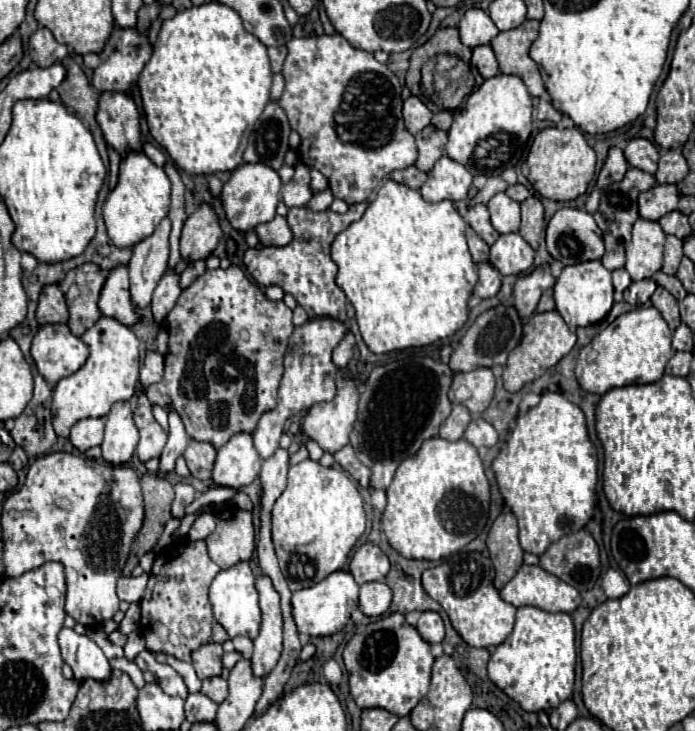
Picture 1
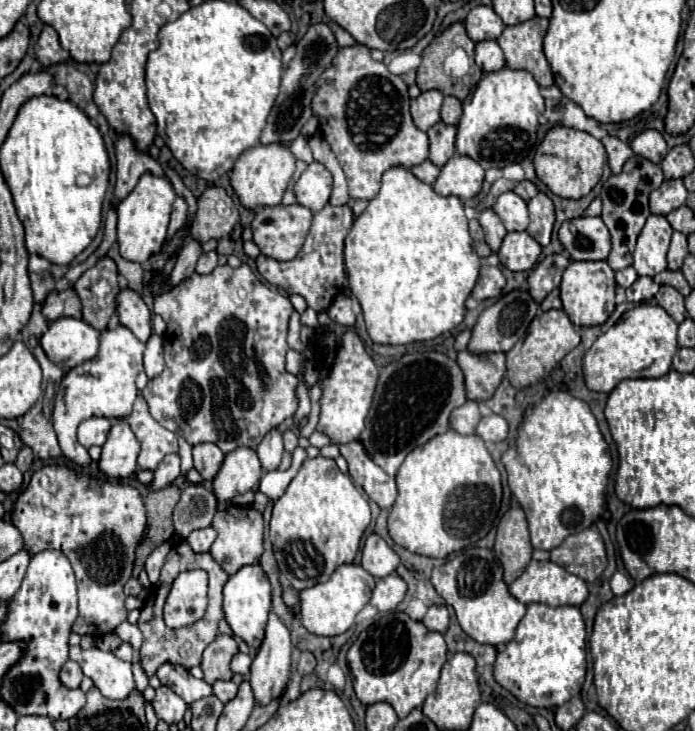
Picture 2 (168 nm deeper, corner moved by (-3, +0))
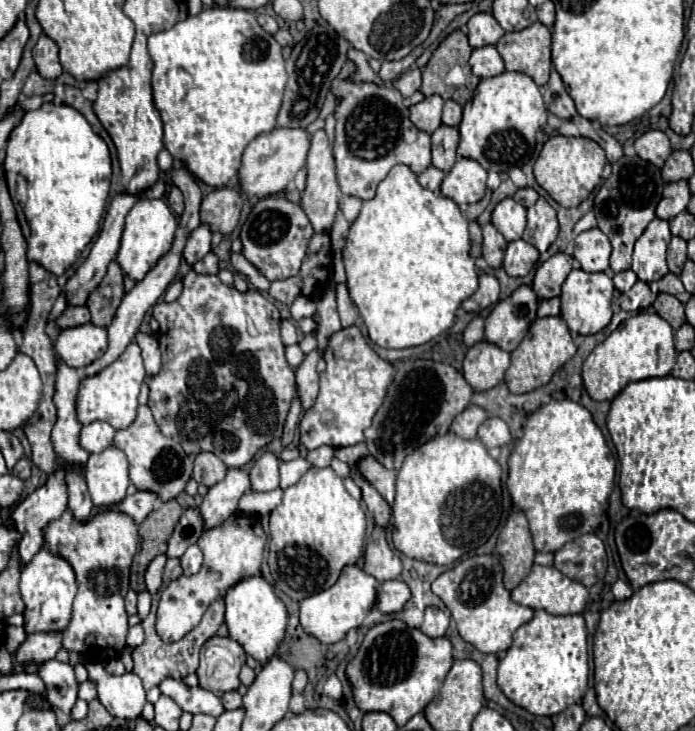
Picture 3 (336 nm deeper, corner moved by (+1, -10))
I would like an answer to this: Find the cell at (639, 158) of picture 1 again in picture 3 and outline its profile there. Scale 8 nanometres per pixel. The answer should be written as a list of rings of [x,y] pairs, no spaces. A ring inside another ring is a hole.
[[[647,131],[645,135],[641,135],[635,141],[635,153],[647,163],[651,163],[655,167],[663,167],[665,159],[671,155],[671,145],[669,145],[669,139],[665,133]]]

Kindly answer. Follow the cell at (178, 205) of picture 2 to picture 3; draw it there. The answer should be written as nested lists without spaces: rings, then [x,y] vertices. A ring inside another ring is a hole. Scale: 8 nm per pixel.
[[[173,187],[171,189],[171,193],[169,193],[169,207],[173,209],[173,213],[179,217],[181,213],[183,213],[183,195],[181,195],[181,191],[177,189],[177,187]]]

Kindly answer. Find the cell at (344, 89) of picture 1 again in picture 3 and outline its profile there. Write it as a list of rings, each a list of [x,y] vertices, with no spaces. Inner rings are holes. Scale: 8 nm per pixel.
[[[347,61],[341,69],[341,73],[331,83],[331,93],[335,95],[335,145],[333,145],[333,157],[335,157],[335,169],[337,169],[337,181],[343,195],[359,197],[361,201],[373,199],[375,189],[381,179],[389,173],[395,165],[407,165],[413,173],[421,173],[431,165],[431,139],[427,133],[419,131],[409,121],[409,109],[401,97],[401,93],[393,87],[383,87],[377,83],[367,81],[353,81],[353,73],[357,71],[353,61]]]

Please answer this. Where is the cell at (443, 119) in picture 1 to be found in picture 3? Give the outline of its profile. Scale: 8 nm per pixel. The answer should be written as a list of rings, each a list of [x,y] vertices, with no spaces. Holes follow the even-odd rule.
[[[445,101],[443,107],[443,125],[457,127],[461,123],[461,105],[455,101]]]

